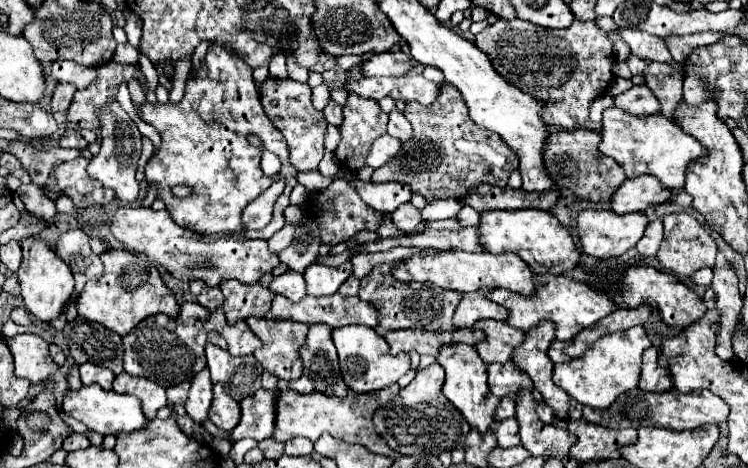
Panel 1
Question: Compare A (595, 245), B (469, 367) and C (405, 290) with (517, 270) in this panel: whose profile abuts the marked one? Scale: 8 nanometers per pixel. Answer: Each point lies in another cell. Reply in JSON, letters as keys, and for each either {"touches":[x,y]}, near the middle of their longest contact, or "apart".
{"A":"apart","B":"apart","C":{"touches":[422,283]}}

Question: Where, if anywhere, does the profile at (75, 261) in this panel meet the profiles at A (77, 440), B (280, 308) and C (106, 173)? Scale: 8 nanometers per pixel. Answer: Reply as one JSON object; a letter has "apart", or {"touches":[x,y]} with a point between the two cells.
{"A":"apart","B":"apart","C":"apart"}

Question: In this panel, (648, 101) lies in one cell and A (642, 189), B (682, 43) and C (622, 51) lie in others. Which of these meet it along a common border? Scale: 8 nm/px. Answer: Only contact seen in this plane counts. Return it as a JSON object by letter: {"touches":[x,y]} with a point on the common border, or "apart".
{"A":"apart","B":"apart","C":"apart"}

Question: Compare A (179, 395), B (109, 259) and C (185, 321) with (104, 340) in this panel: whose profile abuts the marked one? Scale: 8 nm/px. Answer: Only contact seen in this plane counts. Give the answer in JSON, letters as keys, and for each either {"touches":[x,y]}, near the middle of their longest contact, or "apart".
{"A":"apart","B":{"touches":[101,324]},"C":{"touches":[123,353]}}

